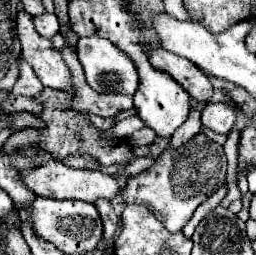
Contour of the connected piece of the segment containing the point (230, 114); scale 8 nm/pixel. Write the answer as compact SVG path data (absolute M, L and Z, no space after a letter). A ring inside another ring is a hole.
M208 103L202 109L202 125L216 133L228 135L230 129L234 127L234 121L236 121L234 109L230 109L224 103Z

